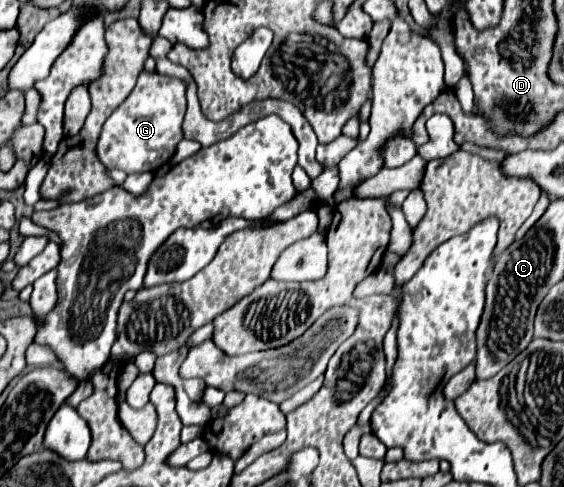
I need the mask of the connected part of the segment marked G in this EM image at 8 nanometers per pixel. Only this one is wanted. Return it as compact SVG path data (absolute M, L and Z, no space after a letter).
M143 70L137 86L107 118L97 142L97 156L109 170L155 172L169 164L177 144L183 140L185 82Z

